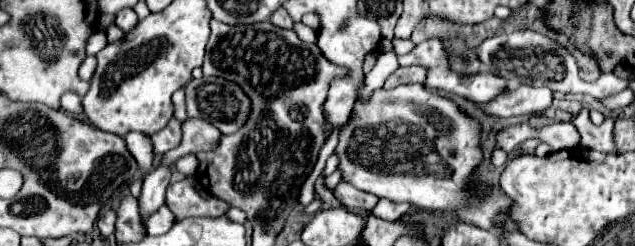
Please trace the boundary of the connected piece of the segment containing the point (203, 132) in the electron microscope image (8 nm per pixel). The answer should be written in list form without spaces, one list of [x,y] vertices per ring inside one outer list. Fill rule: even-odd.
[[[189,118],[183,122],[181,144],[163,156],[163,164],[171,166],[181,156],[197,154],[197,152],[209,152],[209,150],[219,146],[219,140],[221,140],[221,132],[213,124],[209,124],[201,118]]]

